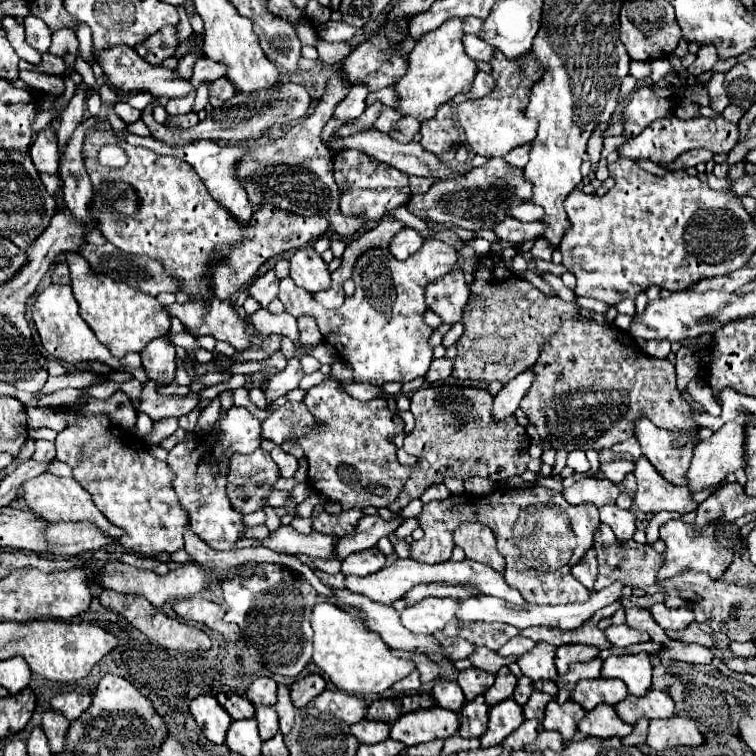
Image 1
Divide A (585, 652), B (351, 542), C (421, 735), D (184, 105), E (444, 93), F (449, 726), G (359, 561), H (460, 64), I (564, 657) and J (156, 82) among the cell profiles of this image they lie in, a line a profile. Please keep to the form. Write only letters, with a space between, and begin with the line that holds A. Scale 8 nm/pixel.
A I
B
C F
D
E H
G
J

